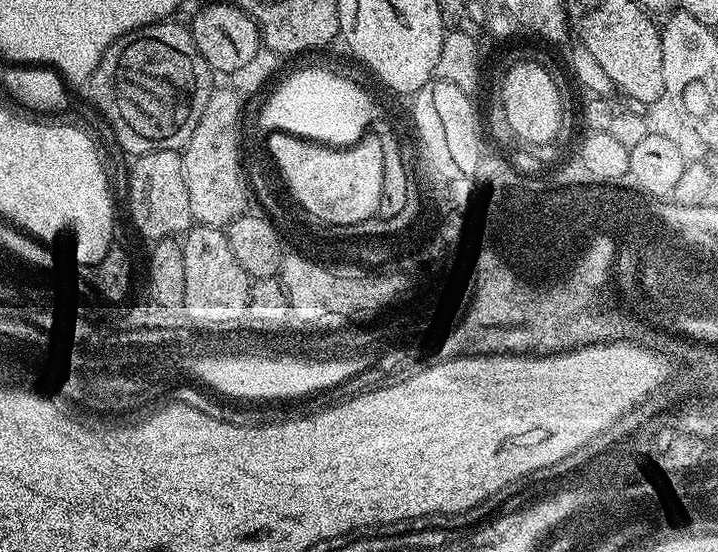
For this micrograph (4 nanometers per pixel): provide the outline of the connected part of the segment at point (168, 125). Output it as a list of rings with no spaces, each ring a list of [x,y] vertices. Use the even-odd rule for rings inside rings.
[[[157,22],[155,24],[147,24],[145,28],[135,28],[134,31],[127,32],[124,36],[119,36],[102,54],[102,58],[98,62],[94,74],[89,78],[86,85],[86,91],[92,95],[92,100],[96,103],[97,110],[108,119],[108,124],[112,127],[112,132],[116,135],[117,142],[129,152],[129,157],[132,158],[141,156],[147,152],[157,152],[158,150],[170,150],[174,152],[184,149],[190,142],[192,135],[196,133],[198,122],[206,110],[206,104],[210,101],[214,71],[210,65],[207,64],[202,54],[199,53],[191,31],[189,31],[185,25],[183,28],[180,24],[172,23],[173,22]]]

